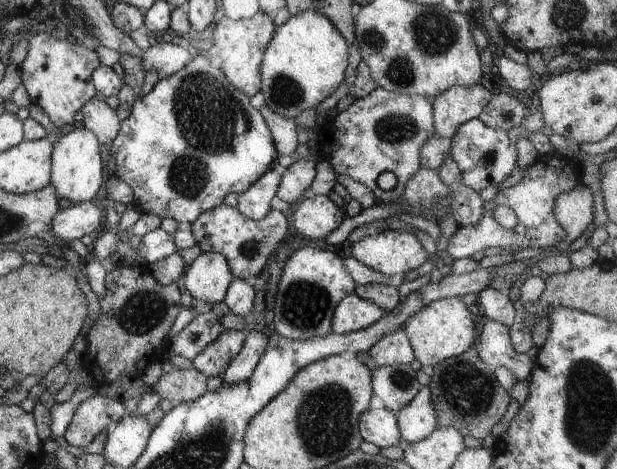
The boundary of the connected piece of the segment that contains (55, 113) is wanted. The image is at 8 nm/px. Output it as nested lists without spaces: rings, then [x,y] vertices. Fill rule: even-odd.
[[[49,33],[34,36],[29,41],[27,58],[19,65],[20,78],[32,103],[40,106],[57,128],[74,124],[75,114],[96,95],[92,74],[101,66],[96,51],[86,49],[70,38],[58,40]]]

